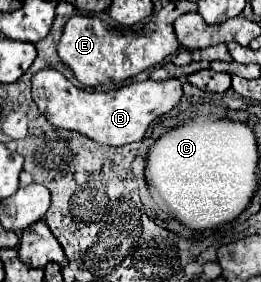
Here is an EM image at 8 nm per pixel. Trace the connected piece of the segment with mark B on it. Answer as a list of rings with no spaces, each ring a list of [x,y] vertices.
[[[40,70],[32,78],[32,98],[38,110],[52,122],[56,128],[74,130],[90,136],[92,140],[106,146],[124,146],[136,140],[142,140],[148,124],[166,112],[170,112],[182,98],[182,84],[176,78],[154,82],[132,82],[118,90],[94,92],[76,88],[62,72],[58,70]]]

